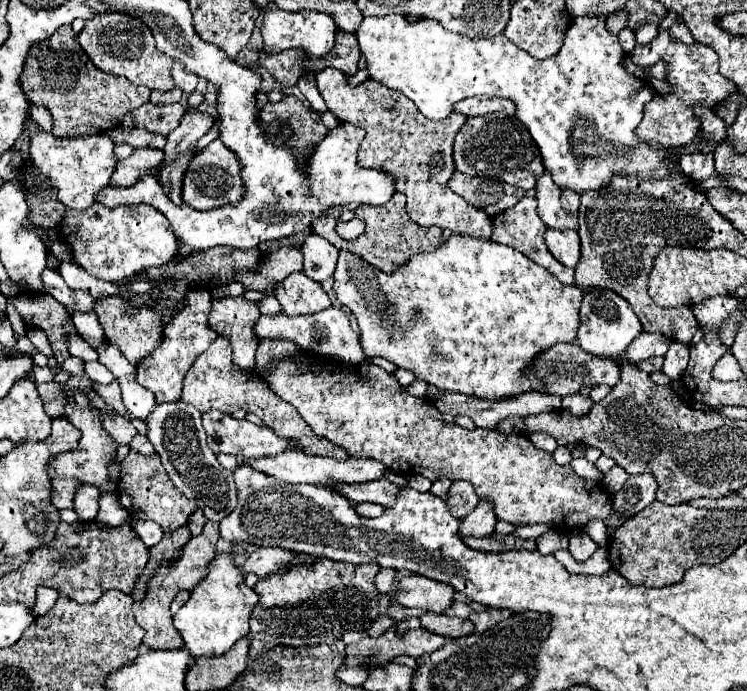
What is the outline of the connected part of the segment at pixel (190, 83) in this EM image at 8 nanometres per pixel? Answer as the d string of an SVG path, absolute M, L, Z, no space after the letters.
M174 63L174 67L172 67L172 77L174 77L176 87L182 89L184 93L192 93L198 83L198 77L190 75L188 71L182 71L182 67L178 67L178 63Z

